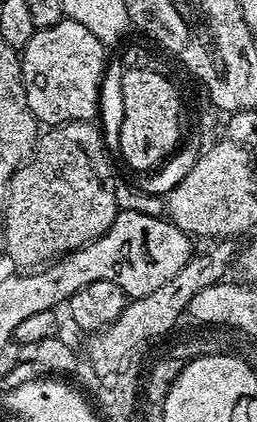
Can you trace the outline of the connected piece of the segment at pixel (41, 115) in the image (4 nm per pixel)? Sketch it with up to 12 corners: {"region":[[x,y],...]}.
{"region":[[69,18],[20,59],[39,125],[95,119],[106,52]]}

